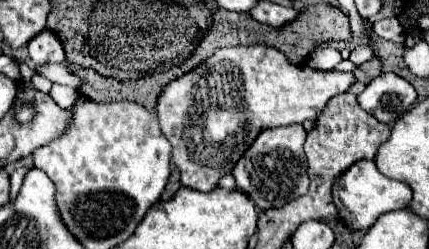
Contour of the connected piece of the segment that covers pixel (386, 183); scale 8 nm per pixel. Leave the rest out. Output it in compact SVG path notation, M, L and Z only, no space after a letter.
M359 160L353 166L349 166L333 184L333 204L337 208L337 214L345 228L349 232L363 232L367 230L377 216L393 210L401 210L411 200L411 188L403 182L391 180L383 176L373 160Z

